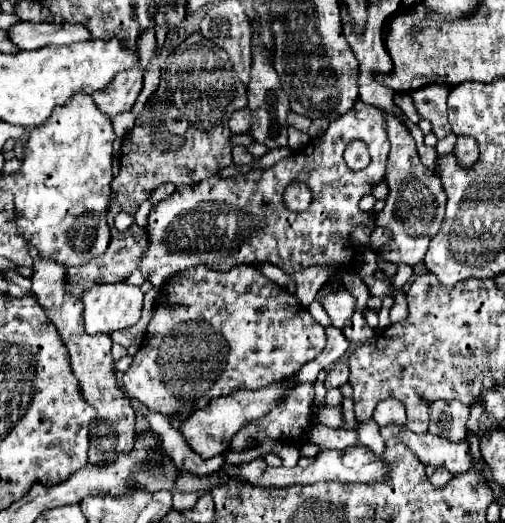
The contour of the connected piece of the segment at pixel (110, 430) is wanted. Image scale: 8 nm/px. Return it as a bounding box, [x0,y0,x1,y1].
[33,258,135,464]

